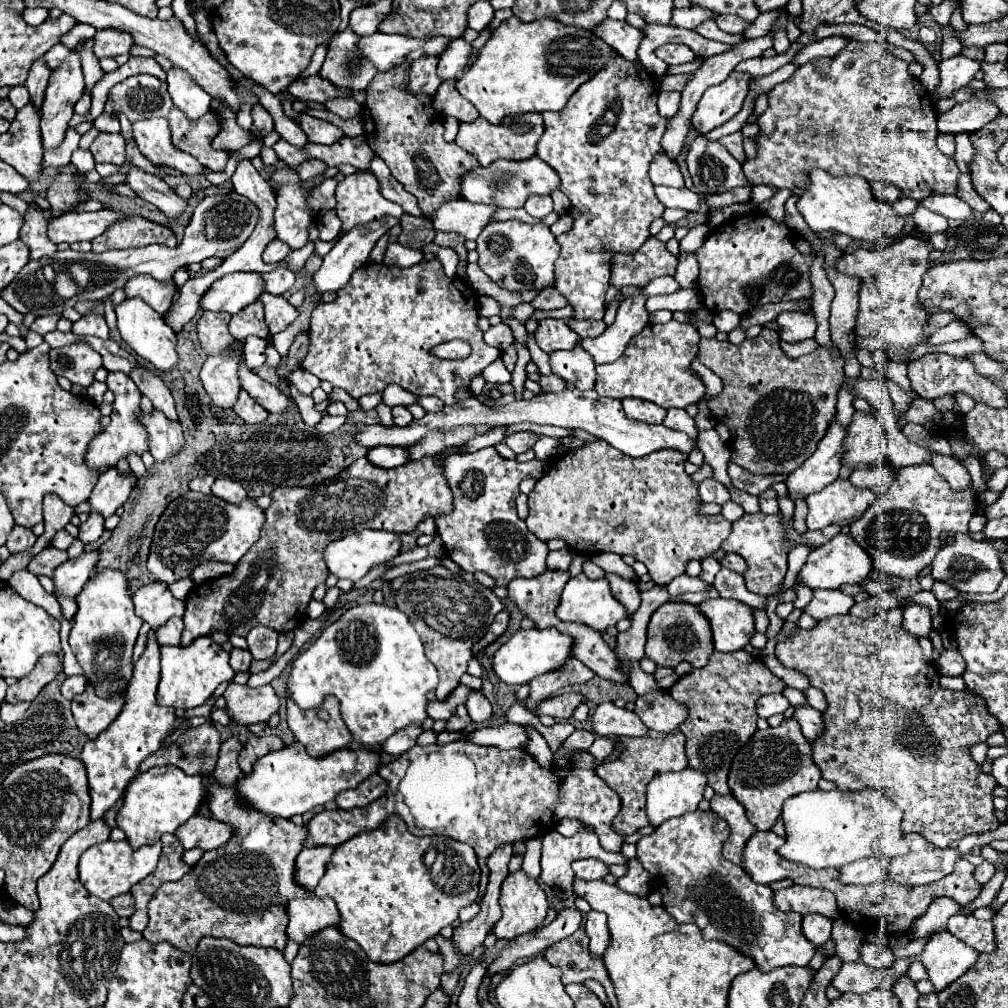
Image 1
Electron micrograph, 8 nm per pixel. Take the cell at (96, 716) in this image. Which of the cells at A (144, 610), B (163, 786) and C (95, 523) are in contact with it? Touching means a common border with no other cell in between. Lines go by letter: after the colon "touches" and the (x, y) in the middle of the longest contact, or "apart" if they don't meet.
A: apart
B: apart
C: apart

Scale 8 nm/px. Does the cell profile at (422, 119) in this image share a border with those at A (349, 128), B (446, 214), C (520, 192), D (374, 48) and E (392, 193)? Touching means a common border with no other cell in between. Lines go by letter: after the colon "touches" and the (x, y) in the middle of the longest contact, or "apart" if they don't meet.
A: touches (363, 125)
B: touches (443, 204)
C: touches (462, 177)
D: touches (392, 69)
E: touches (401, 183)

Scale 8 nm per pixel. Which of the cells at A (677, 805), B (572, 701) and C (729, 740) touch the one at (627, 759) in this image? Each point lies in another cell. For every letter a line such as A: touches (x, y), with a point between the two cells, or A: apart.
A: touches (649, 782)
B: apart
C: touches (685, 747)

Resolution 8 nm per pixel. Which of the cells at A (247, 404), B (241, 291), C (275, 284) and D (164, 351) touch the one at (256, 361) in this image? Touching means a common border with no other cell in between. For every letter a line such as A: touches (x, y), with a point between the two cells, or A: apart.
A: apart
B: apart
C: apart
D: apart

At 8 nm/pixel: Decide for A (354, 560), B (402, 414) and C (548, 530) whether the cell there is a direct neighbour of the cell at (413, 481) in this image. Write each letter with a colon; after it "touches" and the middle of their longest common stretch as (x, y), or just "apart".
A: touches (351, 534)
B: apart
C: apart

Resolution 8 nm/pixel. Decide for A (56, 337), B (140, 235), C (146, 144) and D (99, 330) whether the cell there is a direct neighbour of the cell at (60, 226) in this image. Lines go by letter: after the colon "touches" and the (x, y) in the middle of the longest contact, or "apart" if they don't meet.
A: apart
B: touches (106, 227)
C: apart
D: apart

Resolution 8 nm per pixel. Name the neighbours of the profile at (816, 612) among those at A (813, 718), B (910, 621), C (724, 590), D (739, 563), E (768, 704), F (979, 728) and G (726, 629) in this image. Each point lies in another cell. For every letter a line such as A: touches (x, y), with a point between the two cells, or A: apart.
A: apart
B: apart
C: apart
D: apart
E: apart
F: touches (832, 616)
G: apart

